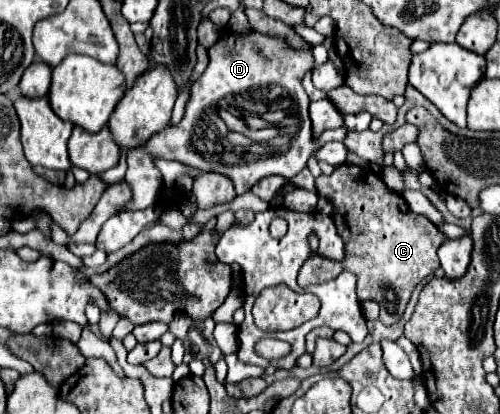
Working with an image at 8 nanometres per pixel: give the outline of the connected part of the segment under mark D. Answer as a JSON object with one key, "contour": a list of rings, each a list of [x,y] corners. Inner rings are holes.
{"contour":[[[231,33],[231,35],[223,35],[217,41],[217,45],[209,48],[208,56],[209,63],[205,73],[193,83],[191,97],[185,105],[185,115],[179,121],[179,125],[169,125],[169,127],[165,127],[165,131],[157,131],[157,135],[153,135],[153,139],[149,139],[149,143],[145,143],[143,149],[139,149],[139,151],[133,149],[128,152],[125,181],[129,183],[129,187],[127,187],[125,181],[109,185],[105,195],[99,199],[93,213],[89,215],[89,219],[85,219],[79,225],[75,235],[66,235],[58,225],[53,223],[51,225],[51,238],[56,244],[67,246],[69,243],[95,243],[101,225],[111,215],[115,215],[123,203],[125,203],[125,207],[121,207],[121,211],[129,211],[129,209],[137,211],[137,209],[147,209],[147,207],[155,205],[157,197],[159,197],[159,191],[161,191],[161,181],[159,181],[159,169],[153,165],[153,157],[173,159],[173,161],[181,161],[189,167],[195,167],[199,171],[215,171],[215,173],[227,175],[233,181],[237,195],[243,195],[245,191],[249,191],[253,187],[253,183],[257,183],[263,177],[269,177],[269,175],[281,175],[285,179],[295,177],[299,171],[303,171],[307,167],[309,157],[319,147],[323,147],[327,141],[343,141],[345,139],[345,135],[347,135],[345,127],[339,127],[335,133],[325,133],[325,135],[319,135],[319,137],[313,135],[313,127],[311,127],[311,119],[309,119],[309,97],[307,97],[305,89],[301,87],[301,79],[305,75],[305,71],[313,67],[311,51],[287,49],[287,45],[281,39],[267,37],[267,35],[261,35],[261,33],[251,33],[249,37],[239,37],[239,35]],[[219,105],[229,105],[231,113],[235,113],[241,119],[259,117],[259,119],[267,121],[271,127],[277,127],[279,135],[275,135],[271,141],[253,141],[253,139],[247,139],[241,133],[233,133],[233,131],[227,129],[225,121],[219,117]]]}

